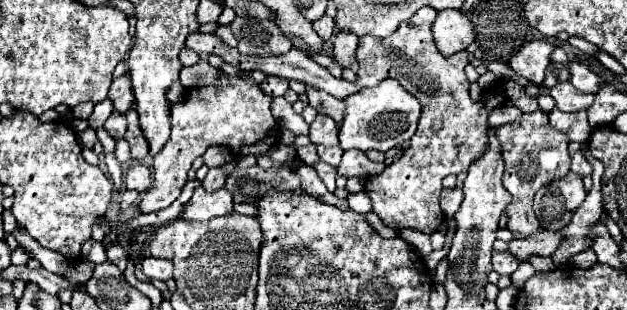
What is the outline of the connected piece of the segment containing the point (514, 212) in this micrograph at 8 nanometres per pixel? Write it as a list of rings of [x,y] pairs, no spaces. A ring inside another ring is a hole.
[[[543,110],[523,114],[515,122],[499,126],[497,138],[503,146],[503,158],[505,158],[503,186],[513,196],[513,200],[507,208],[507,216],[509,216],[507,228],[515,236],[533,234],[539,228],[539,222],[537,222],[533,208],[531,208],[533,196],[541,186],[553,182],[555,178],[563,178],[569,172],[569,158],[571,158],[569,150],[567,150],[569,140],[563,132],[551,128],[549,116]]]

